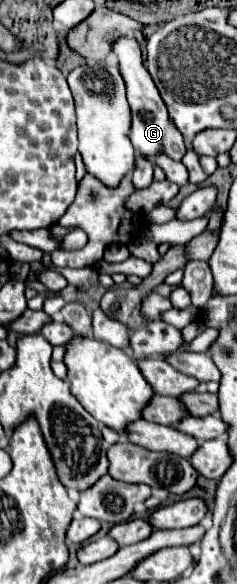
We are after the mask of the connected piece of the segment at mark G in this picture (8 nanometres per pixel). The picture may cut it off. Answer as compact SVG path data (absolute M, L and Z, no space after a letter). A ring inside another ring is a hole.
M124 36L114 44L112 52L118 56L120 74L124 76L126 90L128 90L128 102L132 108L132 136L130 136L130 140L132 140L136 154L140 154L146 160L154 160L158 154L166 154L172 160L180 160L186 152L184 138L178 132L172 118L168 116L166 106L158 94L158 88L154 86L148 70L142 64L142 52L140 52L138 42L134 38Z

